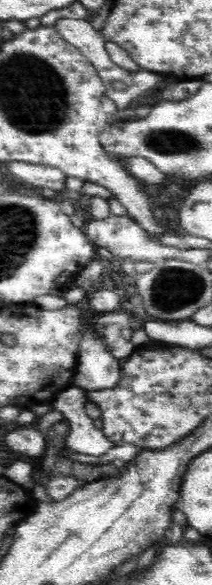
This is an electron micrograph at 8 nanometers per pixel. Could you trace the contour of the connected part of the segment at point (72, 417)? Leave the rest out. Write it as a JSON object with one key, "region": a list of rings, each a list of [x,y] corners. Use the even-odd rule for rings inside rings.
{"region":[[[73,386],[68,387],[52,402],[52,410],[63,413],[70,428],[65,436],[65,445],[76,453],[101,456],[114,448],[115,444],[108,440],[103,430],[94,427],[94,422],[86,414],[86,402],[80,391]]]}

